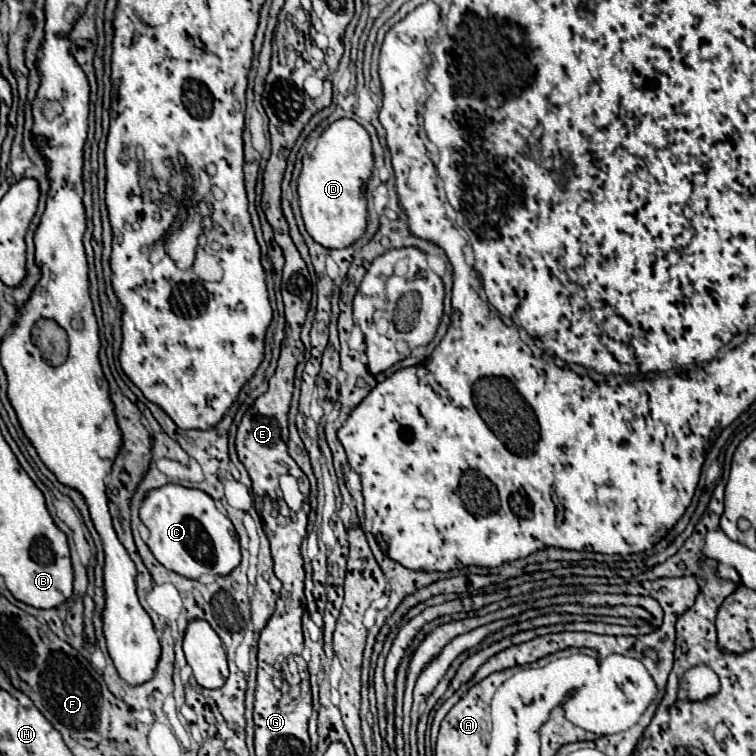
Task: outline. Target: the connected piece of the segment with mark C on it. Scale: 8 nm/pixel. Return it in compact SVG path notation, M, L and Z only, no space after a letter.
M173 483L151 489L141 503L139 517L149 529L147 547L155 559L183 577L199 579L201 575L227 575L241 561L239 537L233 523L219 513L215 501L205 491Z

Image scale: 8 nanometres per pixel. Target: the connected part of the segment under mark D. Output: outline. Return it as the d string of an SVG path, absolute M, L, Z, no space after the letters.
M355 119L333 121L317 139L311 155L303 157L299 175L299 205L307 233L325 249L343 249L365 233L365 185L373 169L371 139Z

